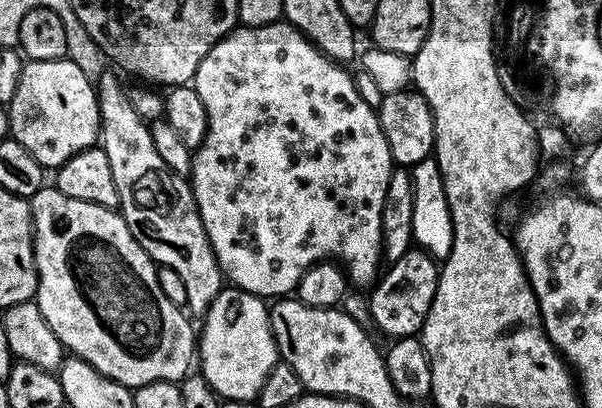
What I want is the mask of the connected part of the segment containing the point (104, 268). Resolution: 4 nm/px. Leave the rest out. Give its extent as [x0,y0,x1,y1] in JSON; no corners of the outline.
[29,184,195,388]

